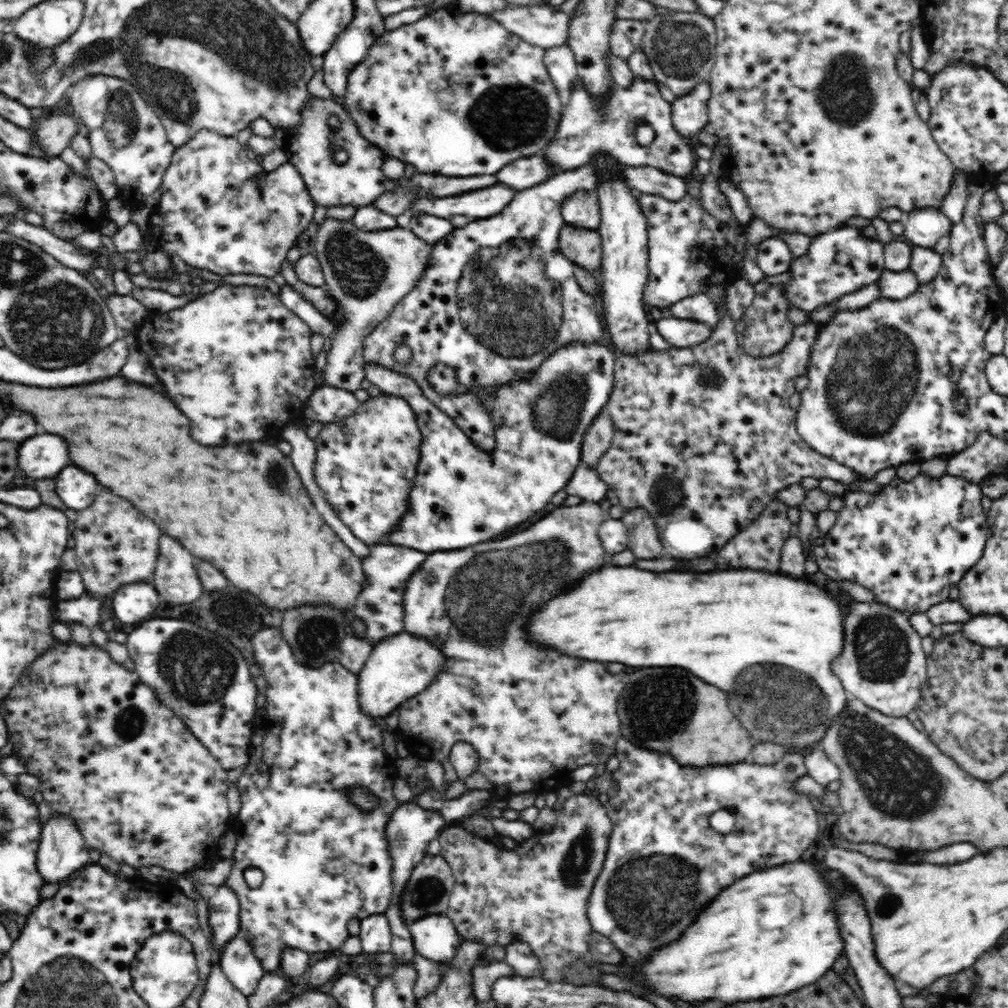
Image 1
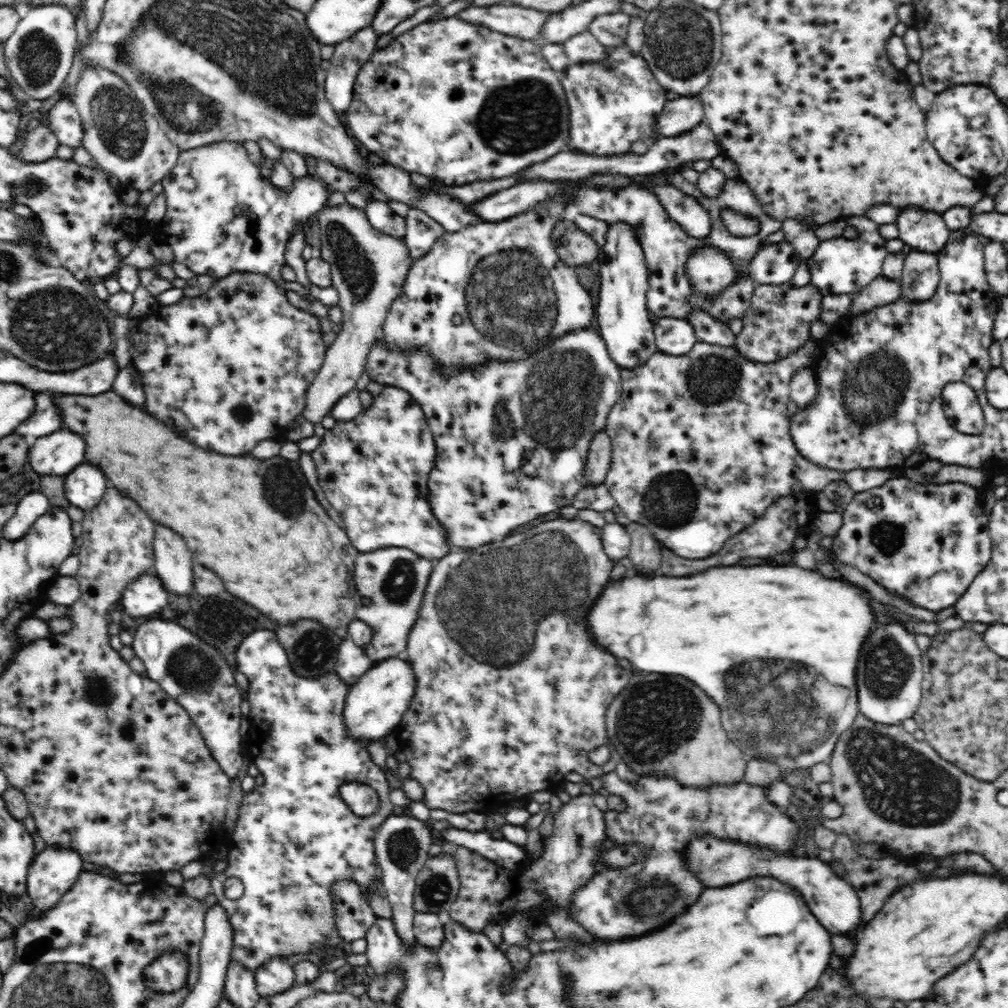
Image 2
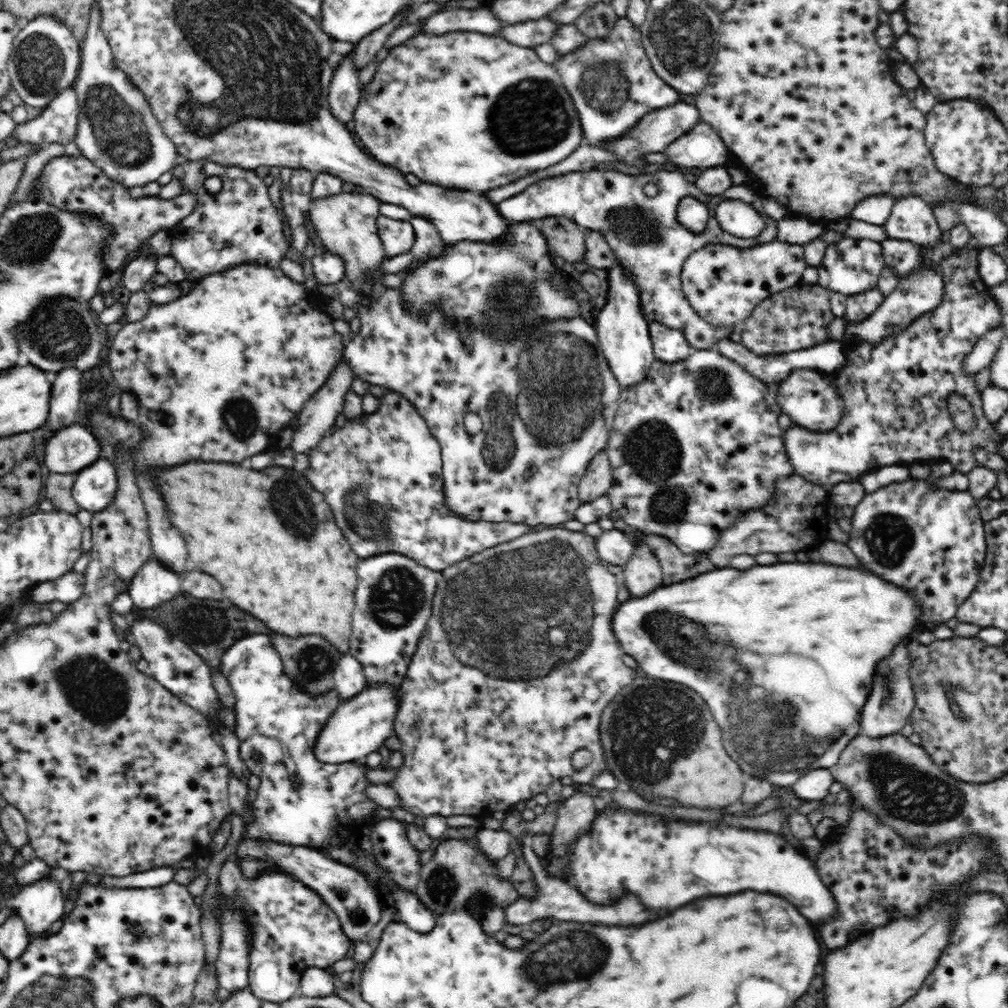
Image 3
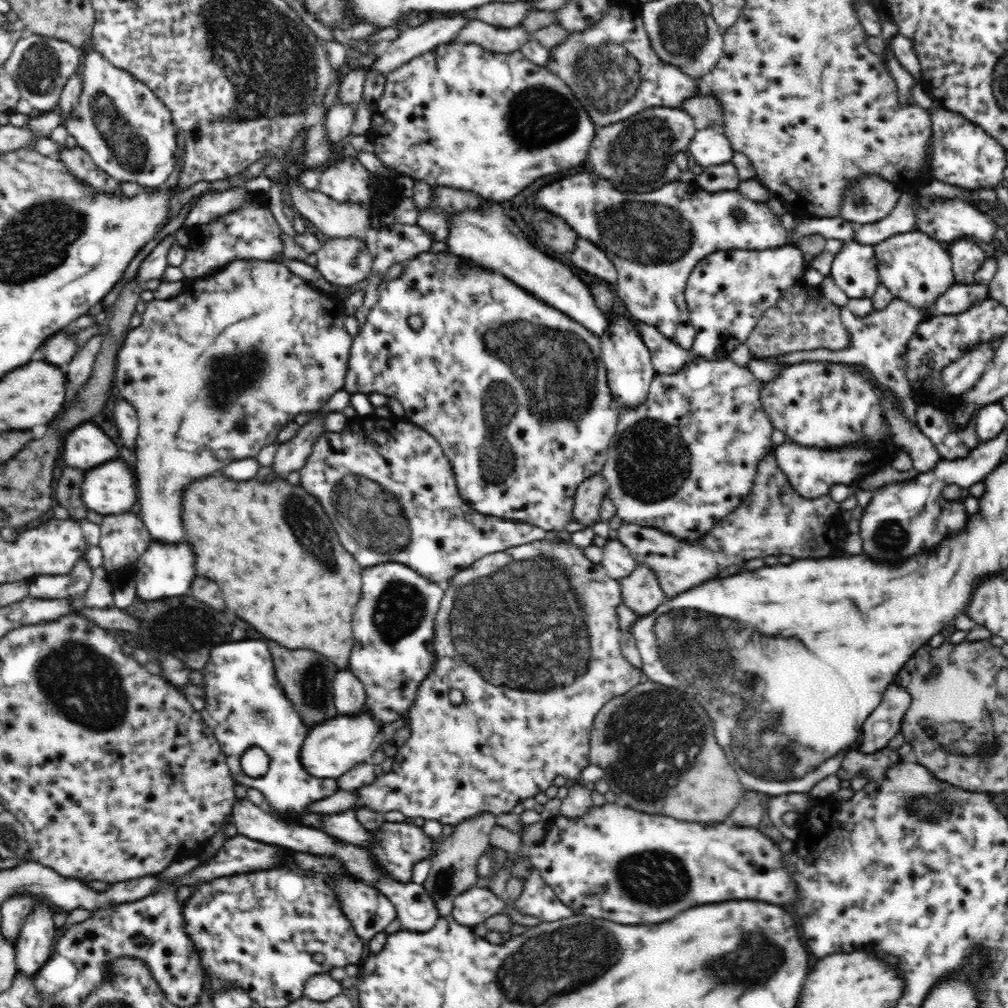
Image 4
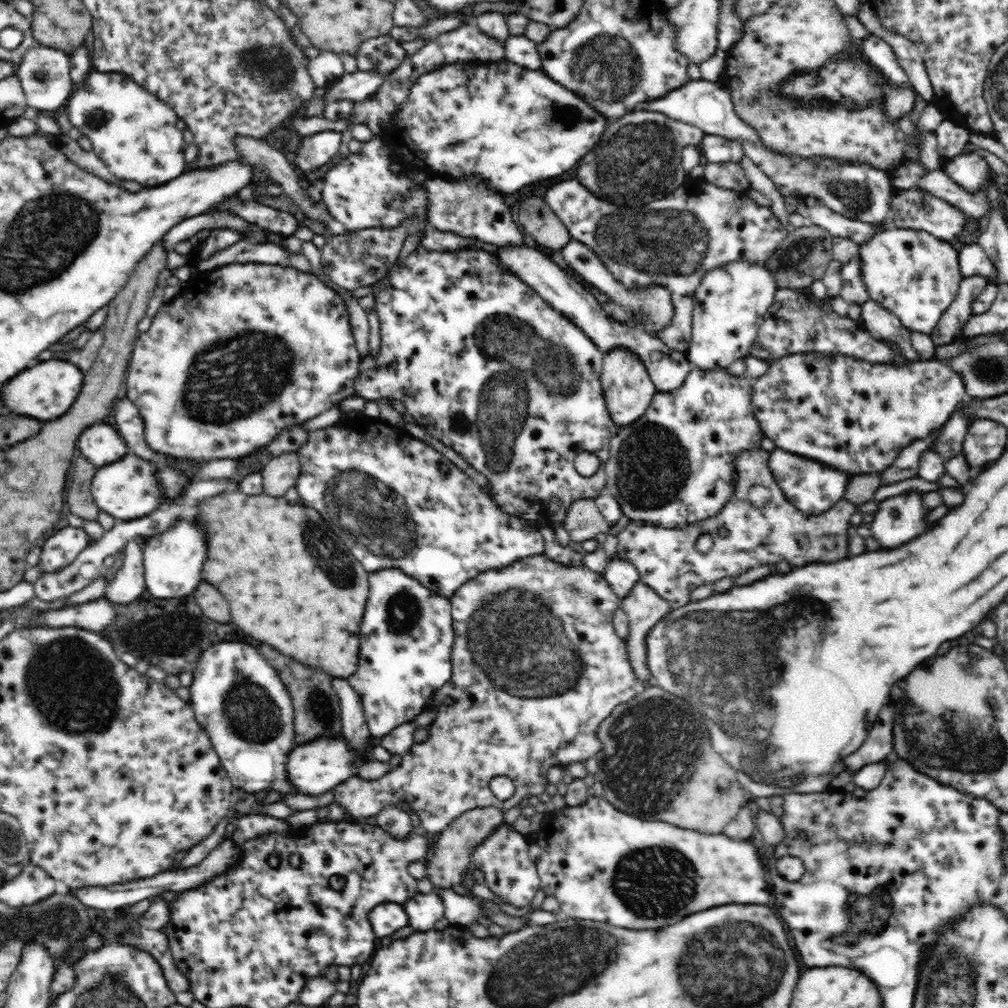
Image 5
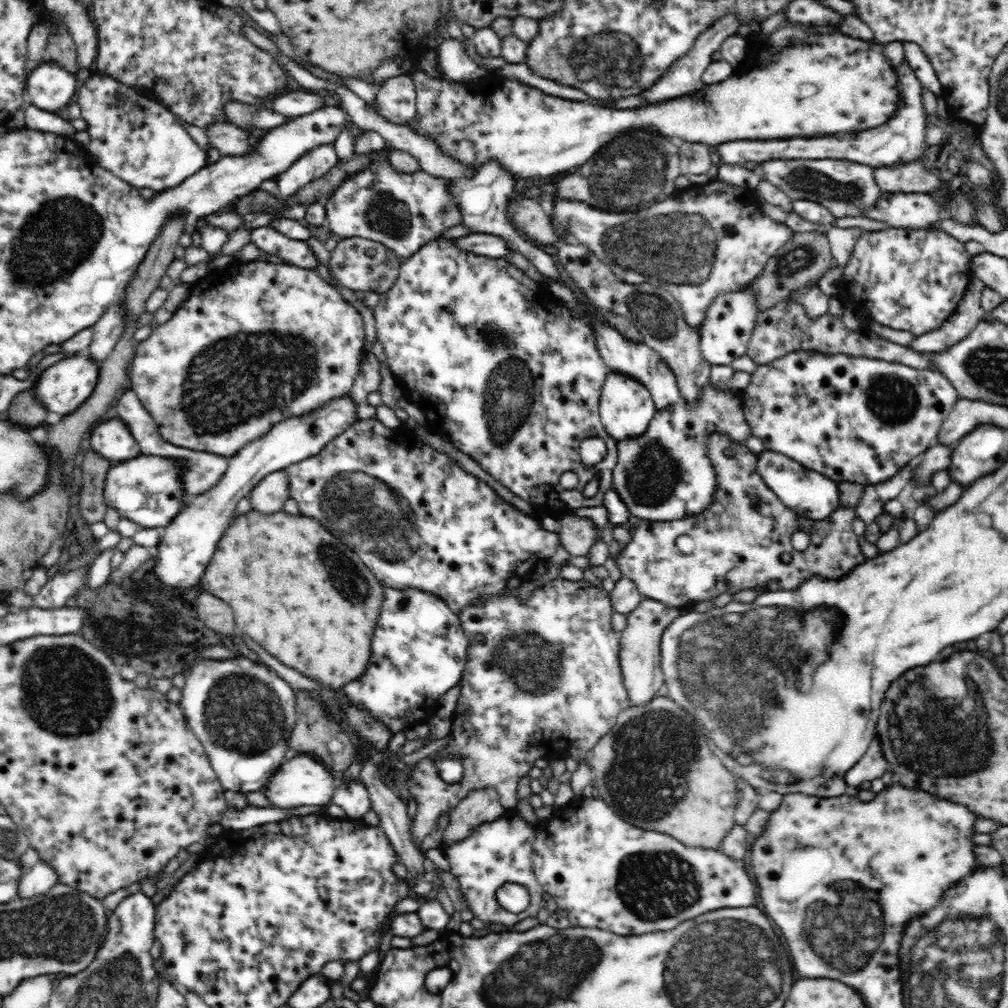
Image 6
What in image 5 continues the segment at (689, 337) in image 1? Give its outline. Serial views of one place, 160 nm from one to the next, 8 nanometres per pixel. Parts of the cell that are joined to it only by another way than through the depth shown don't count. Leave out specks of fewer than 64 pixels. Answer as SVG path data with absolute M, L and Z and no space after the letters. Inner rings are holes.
M498 247L495 258L507 267L529 288L534 289L542 300L546 301L553 310L560 312L568 321L576 325L592 342L606 354L614 348L625 348L635 354L646 367L650 379L657 392L674 392L682 387L684 380L692 369L685 352L670 348L664 341L656 336L650 336L641 327L634 324L624 324L610 318L596 298L582 288L576 280L570 278L568 271L558 267L549 256L538 249L522 247Z

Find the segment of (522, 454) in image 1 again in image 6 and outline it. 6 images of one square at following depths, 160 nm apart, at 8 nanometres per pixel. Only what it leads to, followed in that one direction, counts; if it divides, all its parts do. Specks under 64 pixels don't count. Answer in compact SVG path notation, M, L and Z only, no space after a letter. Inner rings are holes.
M442 237L432 240L423 248L420 248L416 255L402 262L399 268L399 276L396 283L383 293L378 306L373 310L377 340L382 343L389 368L394 376L396 385L403 392L402 398L408 400L411 409L420 416L421 420L429 427L430 424L438 427L438 432L446 441L451 442L458 450L473 458L492 478L503 484L516 496L520 496L536 508L548 510L548 516L559 518L563 513L576 509L588 508L589 506L602 506L604 494L612 489L612 470L618 462L617 442L606 432L599 415L599 402L601 391L609 368L604 359L600 356L594 327L589 316L583 316L577 310L571 310L562 306L558 299L550 296L546 286L535 283L511 264L505 258L493 258L483 255L476 255L457 248L452 239ZM587 438L601 438L607 446L607 453L602 462L586 467L582 463L579 453L582 440ZM564 472L575 472L579 483L575 488L566 490L560 487L560 476ZM599 472L599 490L592 497L584 496L584 486L592 480L592 477Z

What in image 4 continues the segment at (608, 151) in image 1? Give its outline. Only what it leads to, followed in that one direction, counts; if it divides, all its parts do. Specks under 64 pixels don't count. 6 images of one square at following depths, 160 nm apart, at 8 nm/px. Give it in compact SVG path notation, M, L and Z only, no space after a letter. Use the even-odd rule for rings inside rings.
M610 1L607 13L604 13L593 25L581 31L569 32L566 42L549 49L549 61L545 66L550 72L557 74L578 96L578 100L584 104L596 128L616 124L616 120L628 120L628 117L647 108L679 108L683 100L698 92L696 79L684 74L680 68L662 61L652 49L640 12L640 2Z

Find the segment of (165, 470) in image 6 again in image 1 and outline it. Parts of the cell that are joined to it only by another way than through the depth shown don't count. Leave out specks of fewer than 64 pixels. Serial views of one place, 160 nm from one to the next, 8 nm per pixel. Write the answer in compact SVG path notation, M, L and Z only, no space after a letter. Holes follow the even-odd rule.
M68 466L57 474L54 480L56 480L56 493L67 508L81 511L94 502L98 482L90 472L84 472L76 466Z

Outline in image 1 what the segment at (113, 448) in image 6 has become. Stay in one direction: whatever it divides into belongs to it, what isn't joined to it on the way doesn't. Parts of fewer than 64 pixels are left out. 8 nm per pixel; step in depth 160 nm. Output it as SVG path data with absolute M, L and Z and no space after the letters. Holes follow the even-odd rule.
M40 434L28 438L18 450L18 468L30 478L54 479L72 460L68 456L68 444L54 434Z

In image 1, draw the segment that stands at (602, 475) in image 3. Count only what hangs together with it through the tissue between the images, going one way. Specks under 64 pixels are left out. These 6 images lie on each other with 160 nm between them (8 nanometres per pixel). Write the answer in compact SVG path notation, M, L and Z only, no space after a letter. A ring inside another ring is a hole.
M604 407L584 432L581 446L581 465L594 469L596 462L610 450L614 436L614 423Z

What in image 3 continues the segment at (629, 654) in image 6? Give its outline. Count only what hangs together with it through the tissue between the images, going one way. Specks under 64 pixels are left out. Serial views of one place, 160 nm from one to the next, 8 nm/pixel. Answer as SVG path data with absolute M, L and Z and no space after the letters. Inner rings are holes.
M638 542L630 560L623 566L619 579L634 598L642 598L662 586L662 568L650 550L647 544Z

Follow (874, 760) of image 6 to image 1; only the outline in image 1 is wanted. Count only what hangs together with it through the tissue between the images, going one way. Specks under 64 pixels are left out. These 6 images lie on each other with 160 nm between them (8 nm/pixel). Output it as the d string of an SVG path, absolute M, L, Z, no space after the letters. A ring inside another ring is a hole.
M858 602L844 606L846 608L846 646L838 660L834 660L834 676L844 685L851 697L861 700L866 706L876 709L886 716L906 716L917 707L921 699L924 681L927 677L927 657L922 649L922 636L912 628L909 614L892 609L884 603Z

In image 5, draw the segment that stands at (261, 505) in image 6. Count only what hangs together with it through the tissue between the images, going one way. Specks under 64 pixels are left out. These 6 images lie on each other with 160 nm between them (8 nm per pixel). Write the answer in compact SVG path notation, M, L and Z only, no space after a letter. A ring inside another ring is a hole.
M297 452L280 454L270 459L260 469L263 480L263 493L268 496L284 496L292 486L295 486L298 475L301 474L301 463Z

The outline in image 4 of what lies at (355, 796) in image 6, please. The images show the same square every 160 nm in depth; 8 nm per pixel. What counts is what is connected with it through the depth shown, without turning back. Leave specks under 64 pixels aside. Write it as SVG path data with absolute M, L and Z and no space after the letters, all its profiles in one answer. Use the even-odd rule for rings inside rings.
M561 539L534 540L530 544L520 544L508 550L492 552L476 560L472 566L456 572L456 576L452 576L444 585L444 598L434 618L435 638L432 640L432 645L434 645L436 660L432 664L430 674L418 686L414 704L402 716L403 719L408 720L406 727L411 732L409 740L399 747L390 772L382 772L382 776L377 776L372 784L356 790L354 807L367 806L370 810L384 813L398 810L408 821L413 818L424 818L425 821L437 820L440 824L455 826L480 813L508 814L514 806L521 804L527 798L544 793L556 782L580 779L584 768L590 766L590 740L596 715L610 700L626 694L636 684L644 681L642 670L637 669L624 658L618 615L616 615L616 608L622 603L619 581L608 576L607 571L600 564L587 559L583 555L583 548L578 548L571 542ZM452 688L462 691L463 701L459 705L450 703L448 692Z

